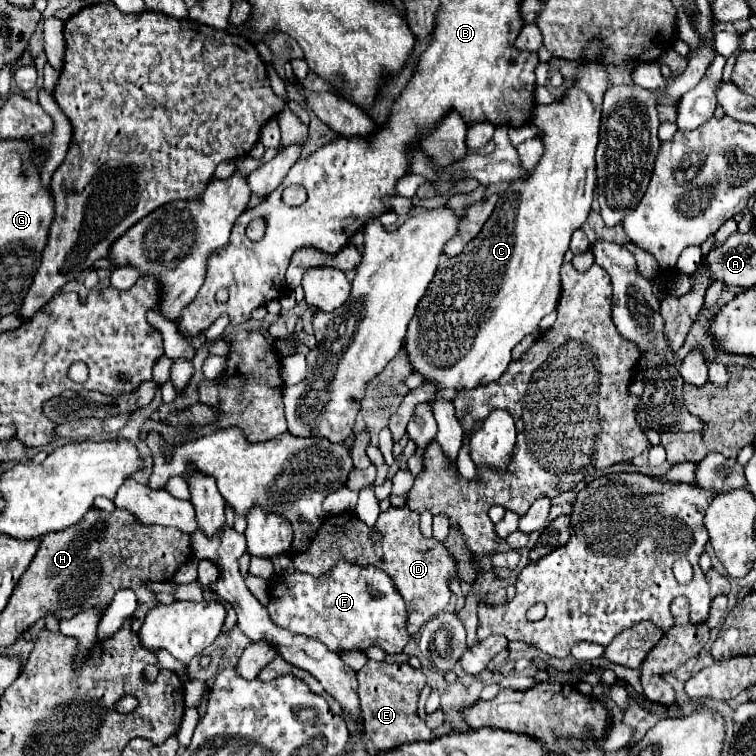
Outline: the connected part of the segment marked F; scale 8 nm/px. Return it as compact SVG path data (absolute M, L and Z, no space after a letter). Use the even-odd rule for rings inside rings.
M339 561L333 565L331 571L327 571L321 577L313 577L309 573L275 573L269 579L269 603L267 603L267 613L271 621L287 629L295 635L305 635L309 639L321 641L329 651L341 653L347 649L357 649L365 651L371 645L381 647L385 653L403 653L405 645L409 643L411 635L407 631L407 605L397 591L395 583L391 577L377 569L377 567L365 567L349 561Z

